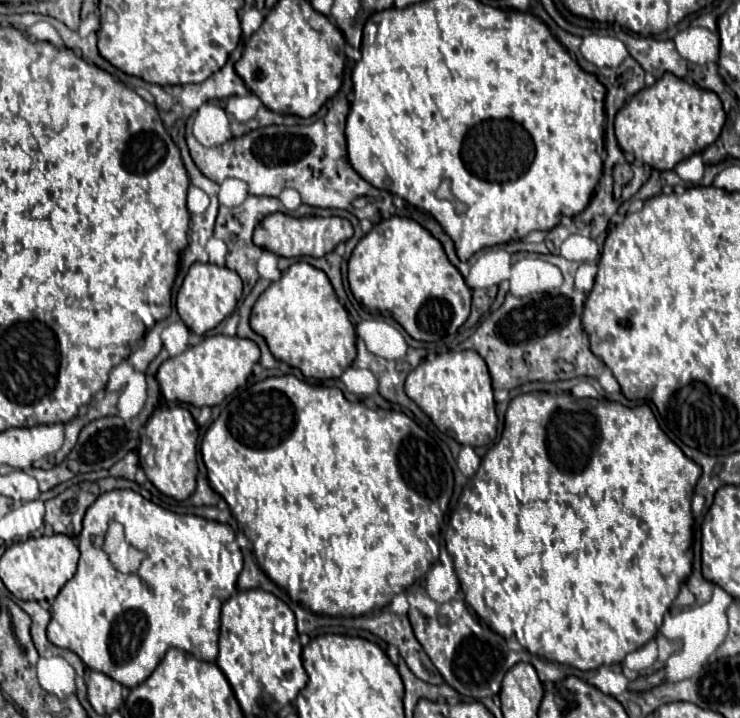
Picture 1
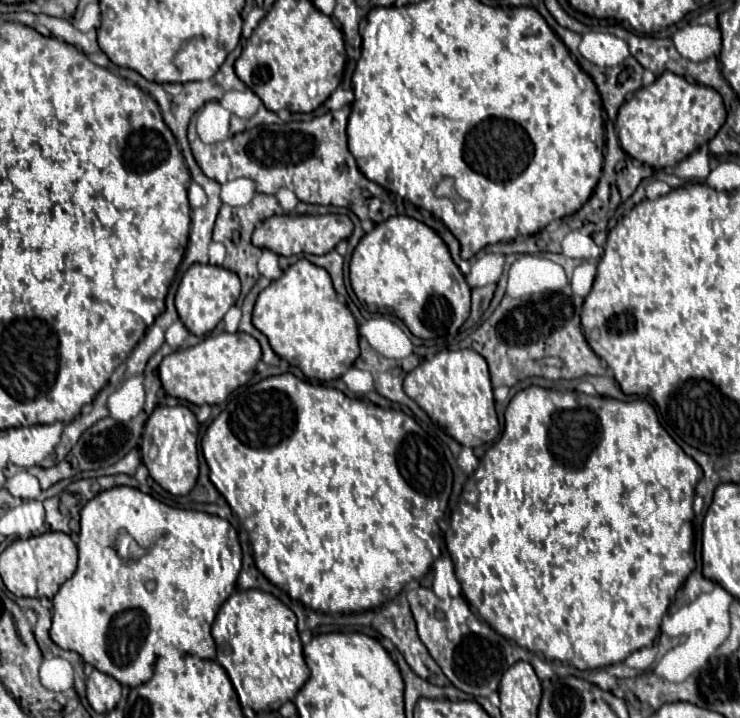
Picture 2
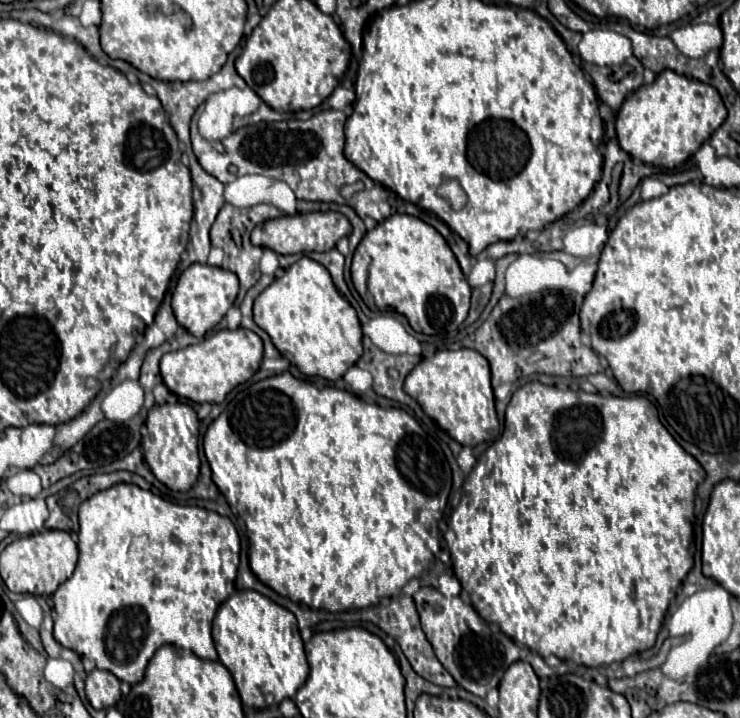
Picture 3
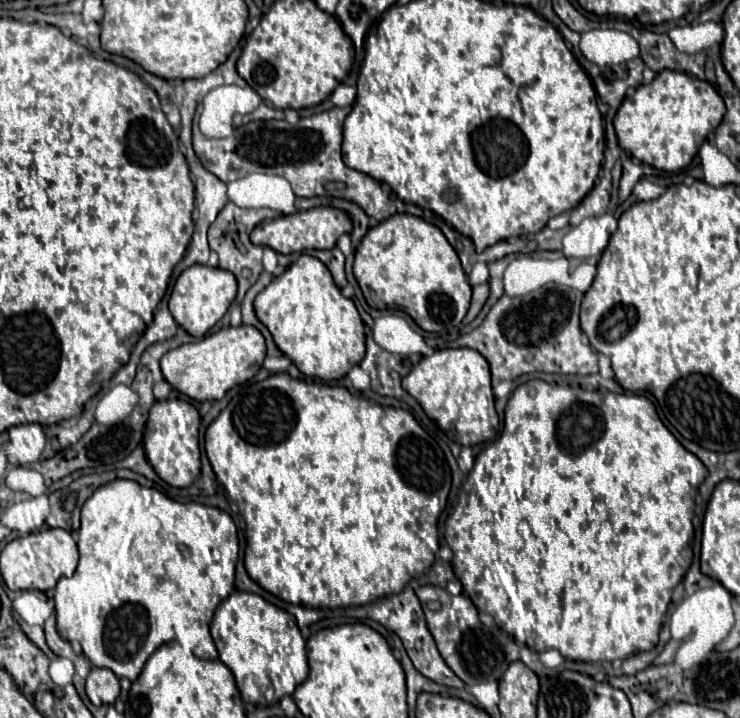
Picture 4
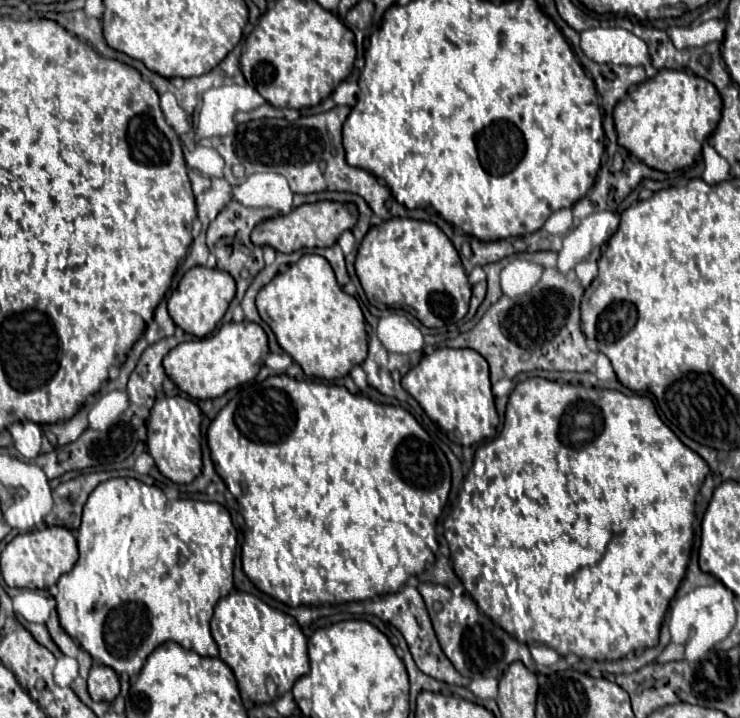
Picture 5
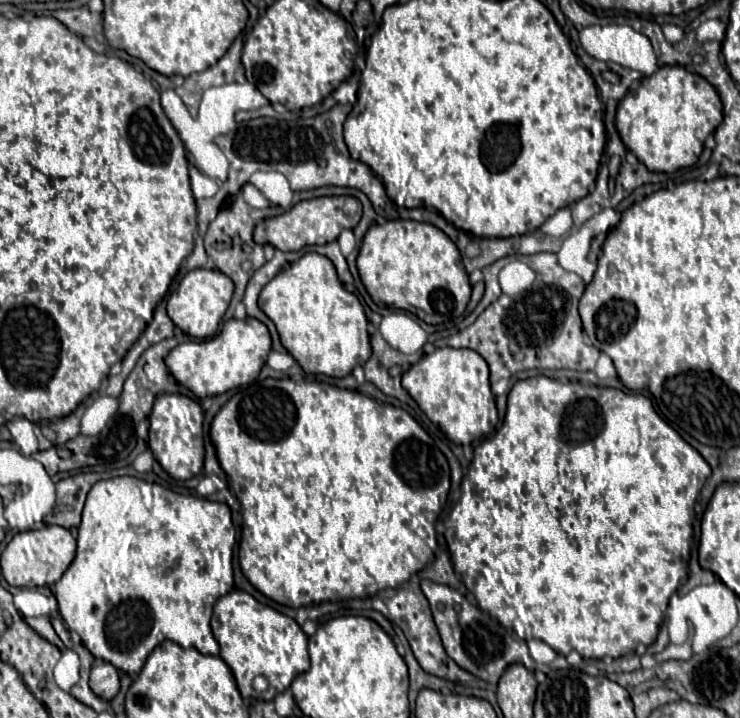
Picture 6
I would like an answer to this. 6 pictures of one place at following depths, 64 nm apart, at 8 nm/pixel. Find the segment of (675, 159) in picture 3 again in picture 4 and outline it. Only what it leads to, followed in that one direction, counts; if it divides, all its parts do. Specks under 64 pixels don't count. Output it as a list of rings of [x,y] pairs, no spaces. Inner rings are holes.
[[[662,70],[650,84],[640,84],[630,96],[624,98],[614,116],[614,128],[618,144],[640,162],[658,170],[674,172],[692,162],[700,150],[700,144],[722,122],[724,112],[724,100],[710,82],[684,72]]]

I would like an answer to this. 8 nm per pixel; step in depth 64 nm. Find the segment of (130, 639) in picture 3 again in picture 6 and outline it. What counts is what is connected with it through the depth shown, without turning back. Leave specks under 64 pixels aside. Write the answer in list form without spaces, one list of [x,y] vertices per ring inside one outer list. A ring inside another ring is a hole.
[[[132,476],[100,480],[88,492],[76,540],[76,558],[54,584],[56,600],[66,628],[78,632],[96,658],[136,676],[148,654],[164,640],[172,640],[182,648],[196,648],[202,654],[218,654],[220,648],[210,630],[212,606],[234,586],[232,548],[236,530],[226,504],[176,494]]]

